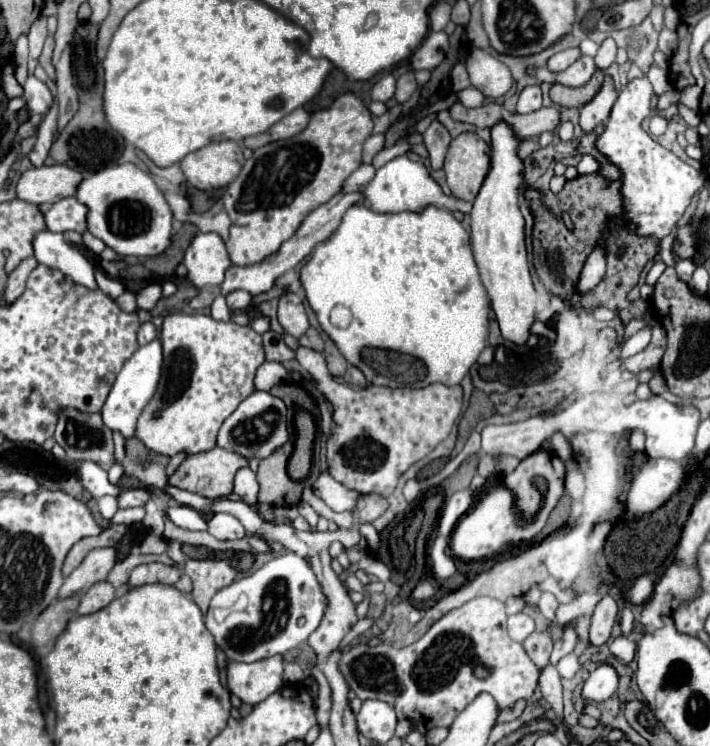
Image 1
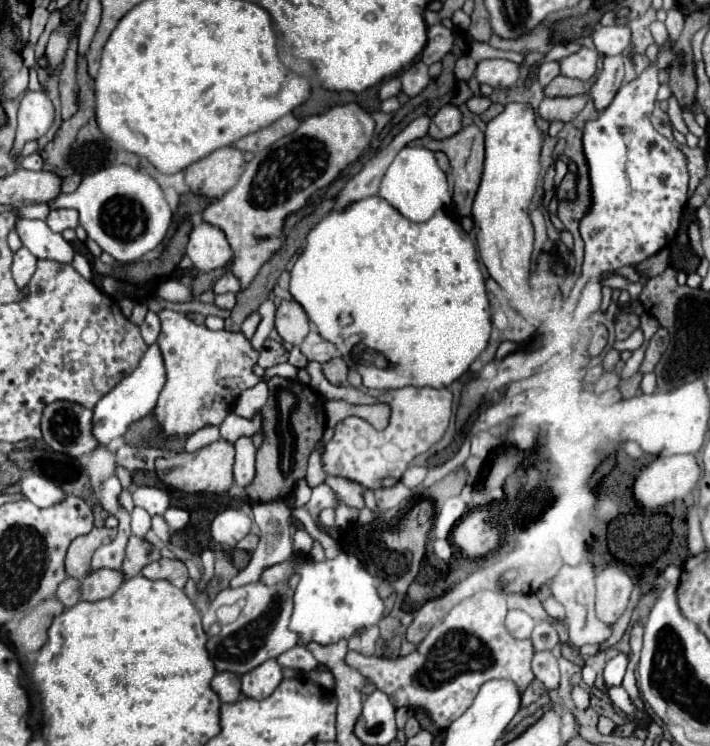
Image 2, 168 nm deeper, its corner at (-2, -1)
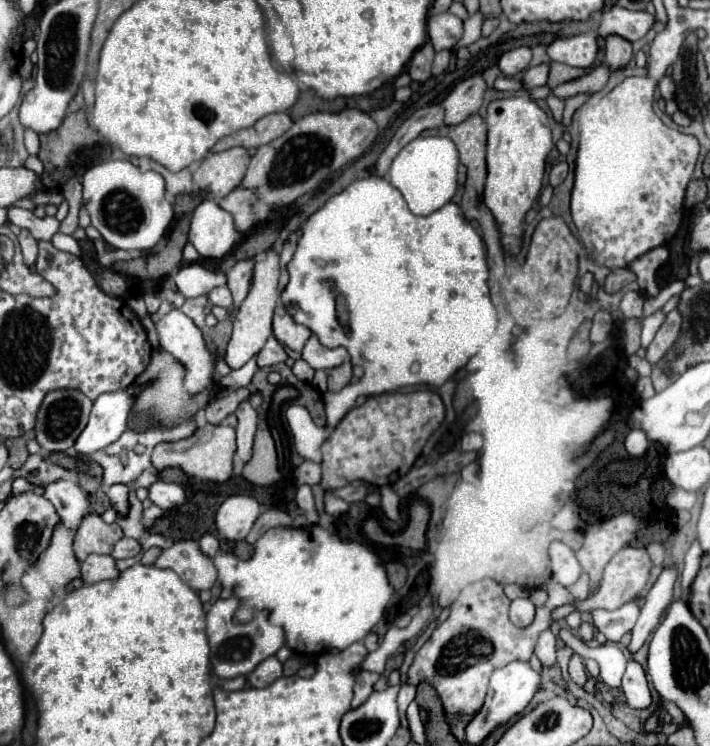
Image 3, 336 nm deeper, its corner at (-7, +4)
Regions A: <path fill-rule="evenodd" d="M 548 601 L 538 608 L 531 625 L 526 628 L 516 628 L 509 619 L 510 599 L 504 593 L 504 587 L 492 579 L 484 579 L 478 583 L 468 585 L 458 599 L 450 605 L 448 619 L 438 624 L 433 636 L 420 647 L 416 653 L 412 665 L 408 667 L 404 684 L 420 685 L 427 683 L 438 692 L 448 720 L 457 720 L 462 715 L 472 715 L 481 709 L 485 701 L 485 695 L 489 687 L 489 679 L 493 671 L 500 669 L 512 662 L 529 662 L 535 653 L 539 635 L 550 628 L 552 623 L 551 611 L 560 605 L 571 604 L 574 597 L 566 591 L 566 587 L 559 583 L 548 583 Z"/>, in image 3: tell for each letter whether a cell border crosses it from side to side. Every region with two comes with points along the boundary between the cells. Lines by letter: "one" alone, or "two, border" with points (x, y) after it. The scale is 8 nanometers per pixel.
A: one

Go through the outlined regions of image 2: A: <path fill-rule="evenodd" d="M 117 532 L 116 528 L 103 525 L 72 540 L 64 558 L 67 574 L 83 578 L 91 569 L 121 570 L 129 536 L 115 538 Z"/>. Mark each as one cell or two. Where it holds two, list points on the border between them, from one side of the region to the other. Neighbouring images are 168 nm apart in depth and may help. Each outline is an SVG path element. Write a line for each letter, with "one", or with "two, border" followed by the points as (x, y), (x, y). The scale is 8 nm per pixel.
A: two, border (114, 538), (108, 543), (101, 545), (92, 554), (90, 561), (92, 568)

